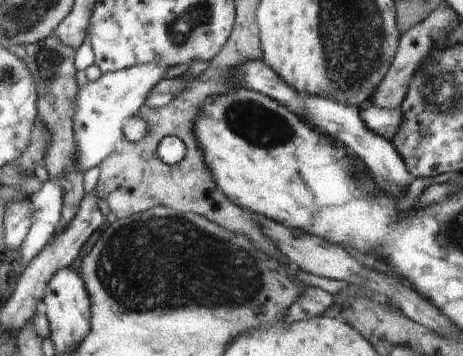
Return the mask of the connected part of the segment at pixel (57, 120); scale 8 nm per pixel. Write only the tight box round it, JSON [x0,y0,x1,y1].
[25,34,87,232]

